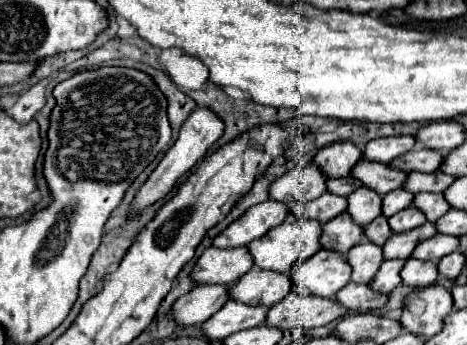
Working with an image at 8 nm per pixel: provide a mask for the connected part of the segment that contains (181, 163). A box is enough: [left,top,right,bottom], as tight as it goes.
[131,108,225,216]

